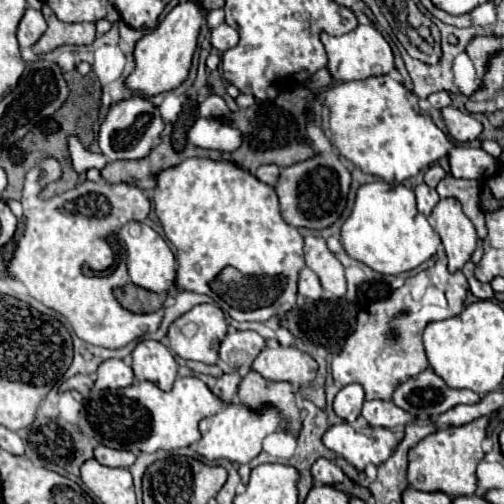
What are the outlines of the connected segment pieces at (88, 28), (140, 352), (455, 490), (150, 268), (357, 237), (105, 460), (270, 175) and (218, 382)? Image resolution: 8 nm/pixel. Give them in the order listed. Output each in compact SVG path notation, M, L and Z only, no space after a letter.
M48 5L42 7L42 15L48 23L48 29L36 41L36 45L32 47L32 51L36 55L50 53L60 45L90 45L96 37L96 25L94 23L64 23L64 21L58 21L58 17L52 13L52 9Z
M142 339L132 351L132 371L138 381L152 381L162 391L170 391L178 365L166 345L160 341Z
M496 413L480 417L472 423L438 429L414 445L408 453L408 483L418 491L442 491L448 497L474 495L476 491L476 465L484 457L482 441L486 437L486 425Z
M130 221L120 229L120 237L126 241L128 247L128 275L130 281L138 287L144 287L154 293L164 293L174 285L176 277L176 257L168 243L146 223Z
M374 181L374 183L366 183L358 189L352 215L342 225L342 245L352 259L366 263L370 269L374 269L382 275L398 275L398 273L416 269L418 265L428 261L440 247L440 237L432 229L430 221L416 209L416 197L414 197L412 189L408 189L402 183L392 185L386 181Z
M98 445L94 447L94 457L108 467L130 467L136 457L130 451L118 451L118 449L110 449L106 445Z
M262 165L262 167L258 167L256 177L258 177L260 181L268 183L268 185L274 185L276 179L278 179L278 171L280 171L280 169L278 169L276 165Z
M232 371L232 373L222 373L222 375L216 377L212 383L214 383L214 385L212 385L212 391L214 391L218 397L222 397L224 403L230 403L232 397L234 397L234 393L238 391L240 375L238 375L236 371Z

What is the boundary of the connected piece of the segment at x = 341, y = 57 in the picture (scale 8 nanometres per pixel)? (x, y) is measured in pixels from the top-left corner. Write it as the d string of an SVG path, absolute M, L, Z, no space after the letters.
M358 25L354 31L332 37L322 33L322 43L328 53L328 69L336 81L360 81L368 77L378 77L378 75L388 75L394 69L394 55L386 39L368 25Z

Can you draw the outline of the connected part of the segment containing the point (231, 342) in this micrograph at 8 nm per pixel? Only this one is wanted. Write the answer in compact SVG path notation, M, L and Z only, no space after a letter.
M228 331L220 343L218 353L226 365L238 369L242 365L250 367L262 347L264 339L254 331Z

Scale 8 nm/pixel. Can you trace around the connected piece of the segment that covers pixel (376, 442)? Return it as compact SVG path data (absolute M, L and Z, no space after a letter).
M348 423L332 425L324 433L324 445L332 449L336 455L344 457L348 463L352 463L358 471L364 471L368 463L380 465L384 463L398 441L402 439L402 431L392 433L390 429L376 429L376 439L362 435L354 431Z

